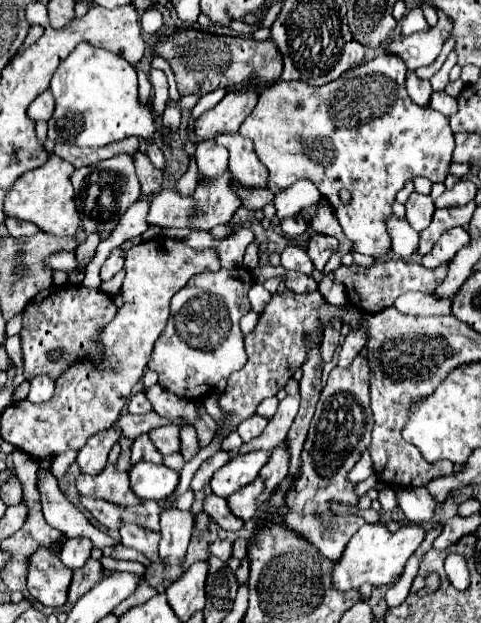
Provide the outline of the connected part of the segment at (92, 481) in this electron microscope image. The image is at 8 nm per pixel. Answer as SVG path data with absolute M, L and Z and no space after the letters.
M111 464L97 476L81 474L77 478L77 488L83 496L101 498L101 500L113 502L117 506L135 506L137 502L141 502L129 486L127 472L117 472Z

